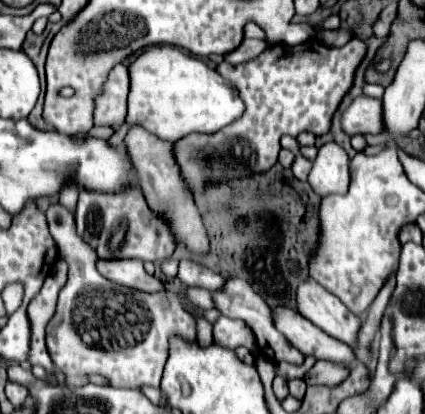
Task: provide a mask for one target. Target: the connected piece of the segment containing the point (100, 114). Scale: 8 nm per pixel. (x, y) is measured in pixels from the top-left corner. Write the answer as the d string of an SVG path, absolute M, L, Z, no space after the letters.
M126 65L112 67L104 91L96 97L96 111L94 111L94 125L96 127L112 127L118 131L126 119L126 95L128 95L128 71Z

